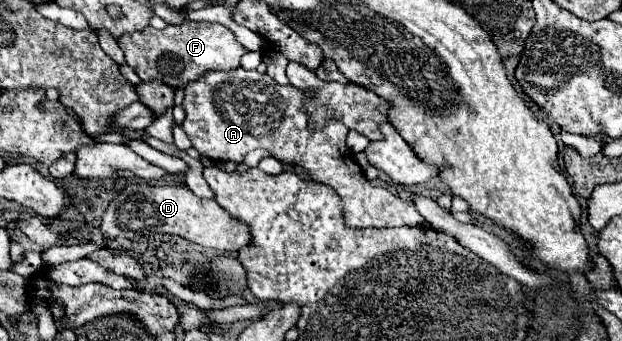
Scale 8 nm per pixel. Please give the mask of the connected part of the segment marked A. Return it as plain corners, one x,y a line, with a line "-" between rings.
243,67
233,71
207,71
197,81
187,83
183,107
187,111
183,129
201,155
213,161
243,161
249,151
265,149
277,161
301,167
313,181
331,187
341,197
343,223
347,227
365,229
425,223
413,203
365,179
345,145
347,129
339,121
323,129
323,133
311,133
307,129
303,93
293,85
279,85
269,75
245,71

